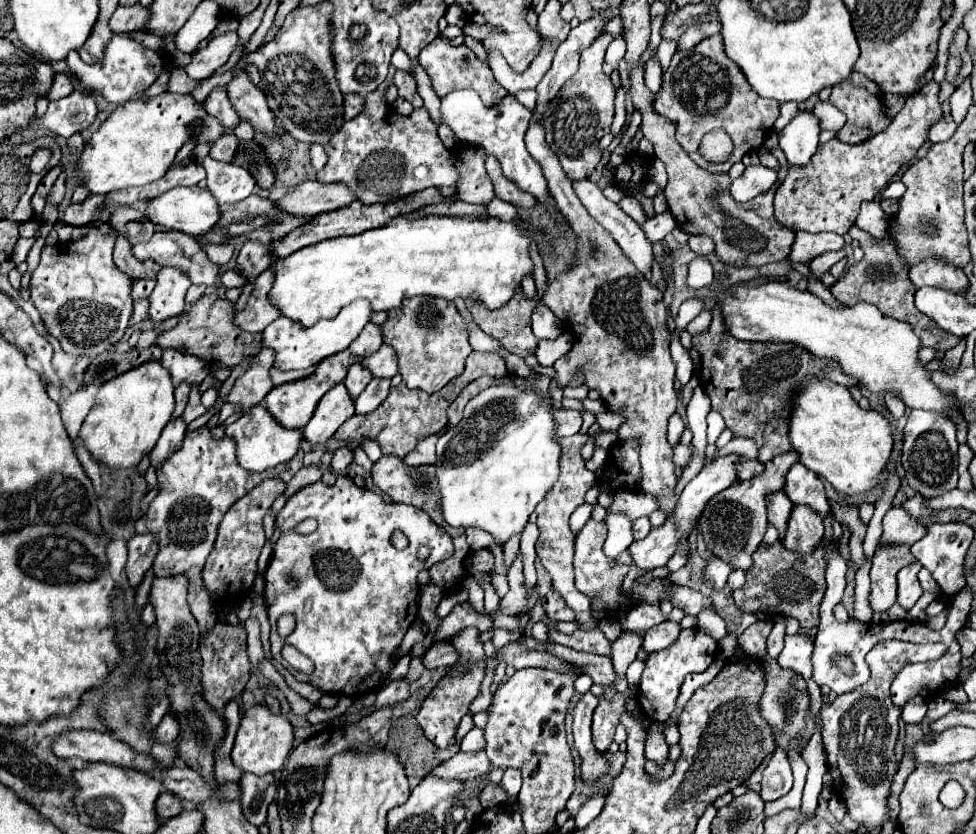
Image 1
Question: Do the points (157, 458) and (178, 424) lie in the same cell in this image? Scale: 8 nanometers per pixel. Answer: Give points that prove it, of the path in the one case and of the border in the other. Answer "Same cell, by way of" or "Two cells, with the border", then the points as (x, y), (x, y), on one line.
Same cell, by way of (163, 443), (174, 433)

